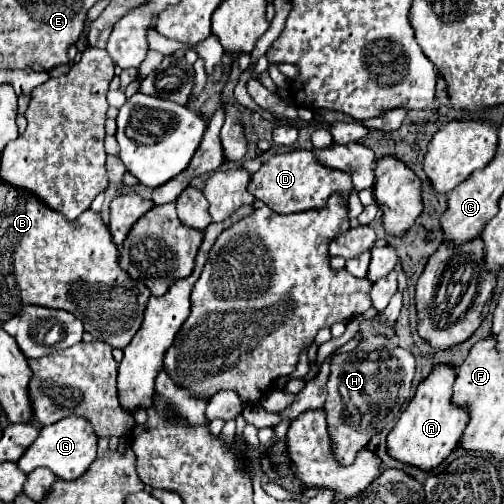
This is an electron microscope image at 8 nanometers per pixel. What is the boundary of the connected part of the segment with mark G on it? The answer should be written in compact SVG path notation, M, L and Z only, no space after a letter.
M68 417L62 419L54 425L42 427L38 439L26 449L26 453L18 459L18 467L24 473L34 471L36 467L48 467L58 479L64 481L72 481L76 477L80 477L96 459L96 443L98 437L92 429L92 423L88 423L88 419L84 417Z

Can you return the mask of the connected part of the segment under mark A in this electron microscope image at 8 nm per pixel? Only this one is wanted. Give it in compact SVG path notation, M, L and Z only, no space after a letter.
M436 365L426 381L418 385L418 391L406 411L400 415L396 427L390 431L386 449L388 455L400 463L432 471L444 463L444 459L458 447L458 441L468 425L468 411L452 405L452 383L456 371L448 365Z

